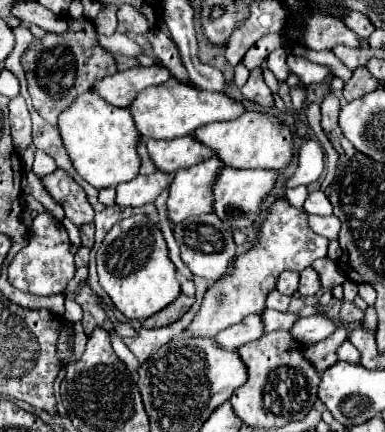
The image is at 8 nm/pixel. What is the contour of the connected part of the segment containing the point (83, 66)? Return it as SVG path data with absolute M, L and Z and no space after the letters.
M69 18L69 32L63 38L47 36L43 40L35 40L21 60L27 72L33 108L49 124L57 124L59 114L65 108L69 108L77 96L87 92L93 86L93 82L99 82L99 78L117 72L111 54L97 44L93 28L95 28L93 22L85 18L81 20Z

